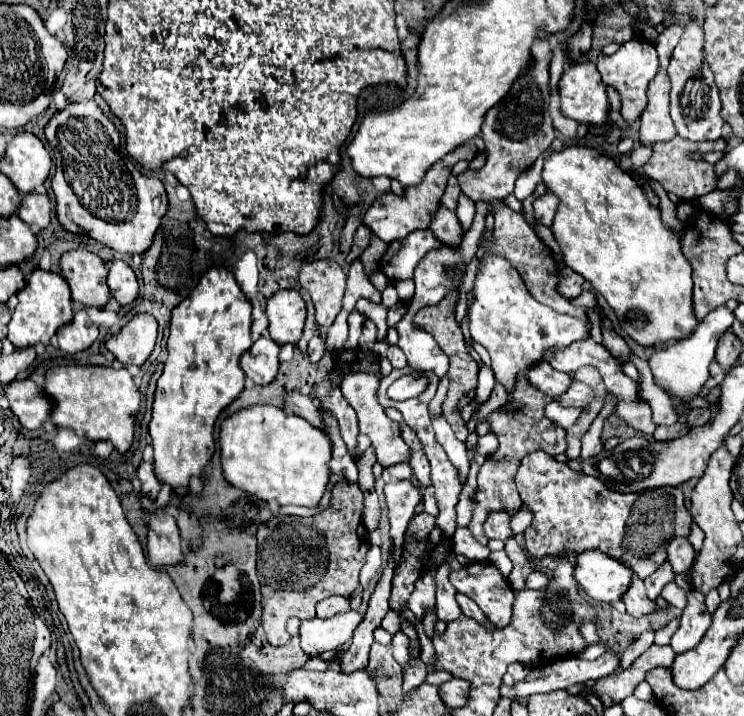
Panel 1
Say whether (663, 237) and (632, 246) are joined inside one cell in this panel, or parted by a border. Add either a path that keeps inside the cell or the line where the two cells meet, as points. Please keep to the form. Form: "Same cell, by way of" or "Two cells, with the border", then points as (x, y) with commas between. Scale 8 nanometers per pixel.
Same cell, by way of (648, 247)

